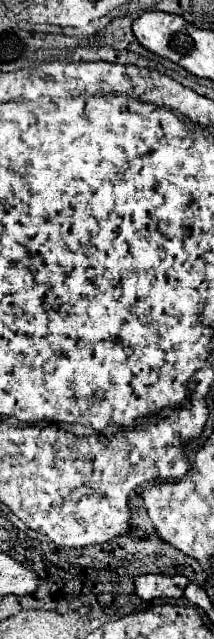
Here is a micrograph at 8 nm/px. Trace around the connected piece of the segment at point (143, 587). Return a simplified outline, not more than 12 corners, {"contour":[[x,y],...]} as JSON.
{"contour":[[182,575],[134,577],[136,595],[178,599],[188,579]]}

